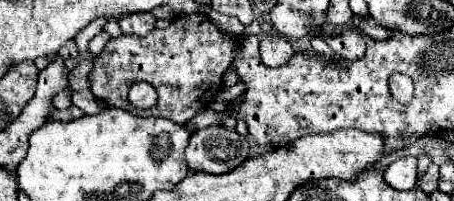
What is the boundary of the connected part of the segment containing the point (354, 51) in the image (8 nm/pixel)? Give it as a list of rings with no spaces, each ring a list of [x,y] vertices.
[[[347,29],[337,37],[327,37],[325,41],[337,55],[341,55],[343,59],[349,59],[349,61],[363,57],[365,47],[367,47],[367,39],[357,29]]]

